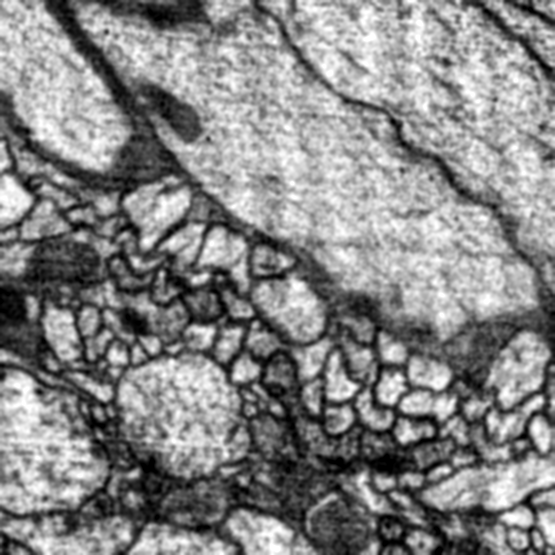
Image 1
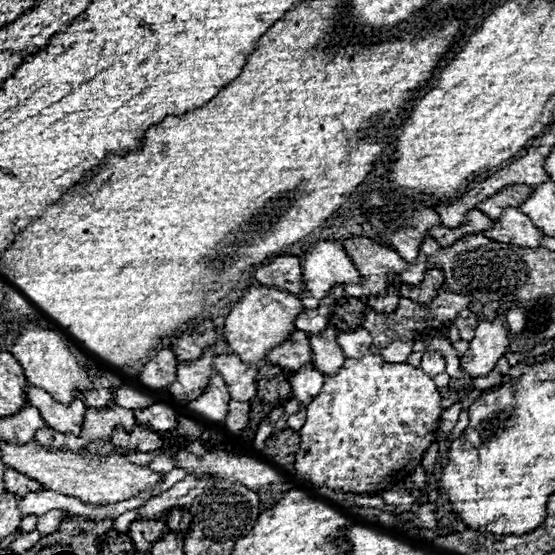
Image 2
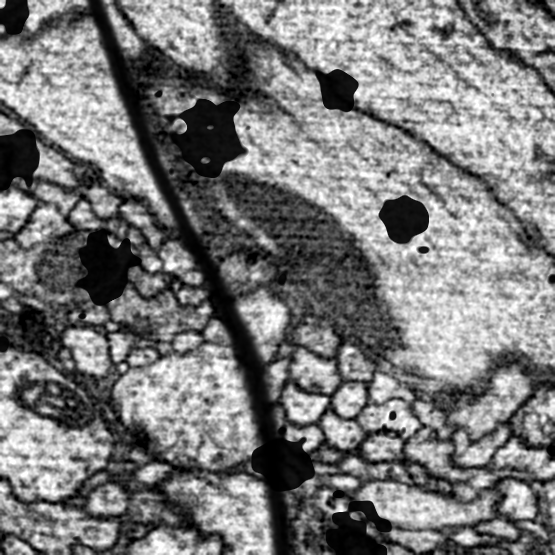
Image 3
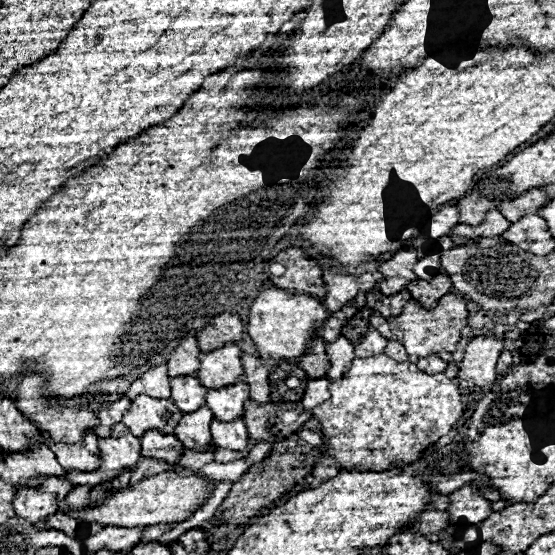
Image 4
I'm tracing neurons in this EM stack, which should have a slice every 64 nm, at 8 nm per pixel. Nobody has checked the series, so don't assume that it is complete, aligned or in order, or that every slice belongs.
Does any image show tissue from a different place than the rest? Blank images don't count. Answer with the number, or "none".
none

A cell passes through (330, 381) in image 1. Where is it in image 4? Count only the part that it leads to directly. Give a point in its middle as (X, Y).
(226, 404)

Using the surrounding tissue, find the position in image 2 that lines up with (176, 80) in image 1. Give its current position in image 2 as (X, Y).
(375, 86)

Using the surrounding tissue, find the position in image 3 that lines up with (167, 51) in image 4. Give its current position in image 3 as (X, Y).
(374, 55)

